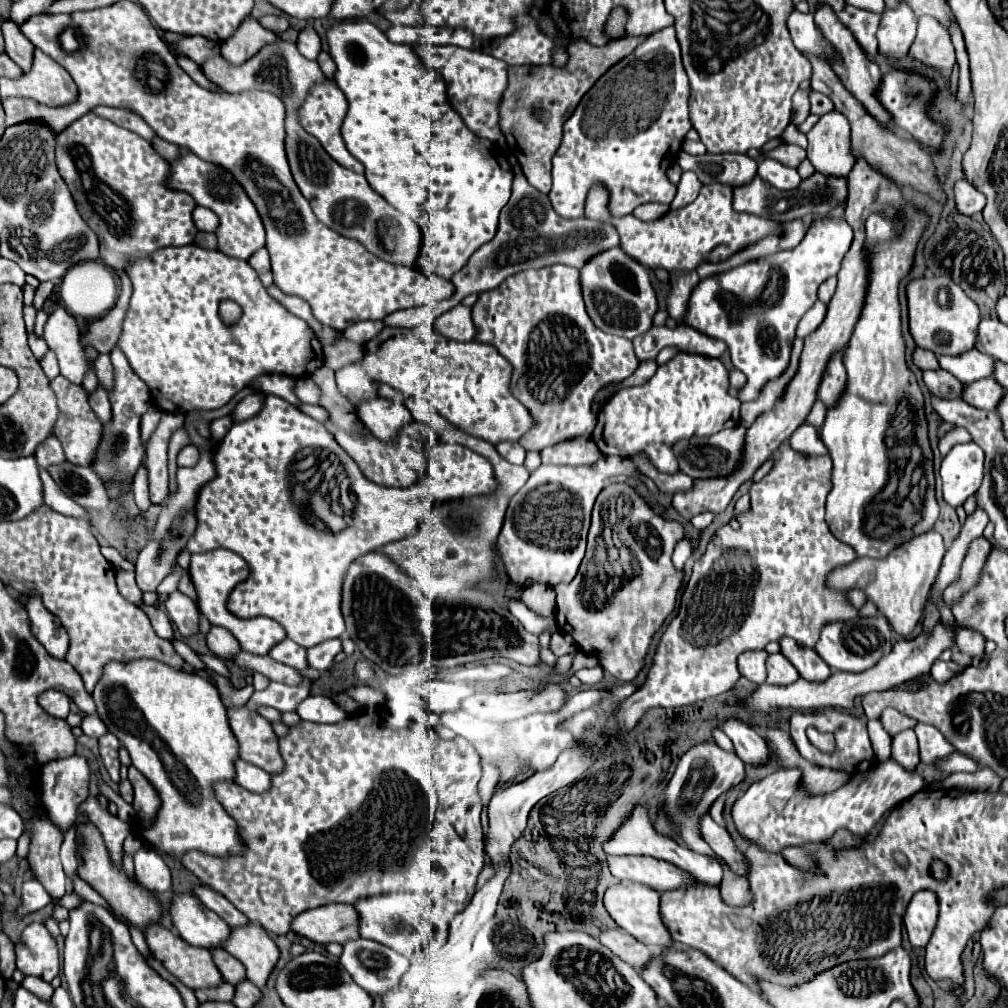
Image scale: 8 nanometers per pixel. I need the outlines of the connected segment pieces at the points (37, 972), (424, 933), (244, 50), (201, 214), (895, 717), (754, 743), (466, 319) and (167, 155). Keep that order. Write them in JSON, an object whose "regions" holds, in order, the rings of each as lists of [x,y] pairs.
{"regions":[[[[32,922],[24,928],[20,942],[14,944],[16,968],[24,976],[36,976],[52,982],[60,972],[60,956],[56,940],[42,922]]],[[[396,892],[396,894],[378,894],[360,898],[352,904],[360,914],[360,936],[372,938],[384,946],[390,946],[392,950],[400,952],[402,956],[408,956],[410,952],[422,948],[430,936],[432,922],[426,916],[426,908],[430,906],[428,894],[416,894],[416,892]]],[[[248,16],[236,28],[236,32],[222,42],[222,56],[232,64],[242,64],[254,56],[262,46],[276,40],[276,34],[266,30],[256,18]]],[[[196,206],[196,208],[194,208],[192,218],[194,218],[196,228],[202,230],[202,232],[214,232],[214,228],[218,226],[218,218],[216,218],[210,210],[206,210],[206,208],[202,208],[202,206]]],[[[894,708],[885,709],[881,715],[880,720],[883,728],[891,737],[894,737],[902,730],[907,729],[908,726],[909,728],[913,728],[916,726],[916,724],[918,724],[916,720],[912,720],[912,718],[904,716]]],[[[726,718],[722,732],[734,742],[734,750],[744,760],[744,764],[766,762],[766,742],[754,728],[746,726],[738,718]]],[[[462,304],[454,306],[452,310],[442,314],[440,318],[436,318],[434,326],[438,328],[438,332],[442,336],[458,340],[458,342],[468,342],[474,338],[474,324],[470,318],[470,308],[462,306]]],[[[154,136],[150,144],[152,144],[152,148],[154,148],[164,160],[174,160],[174,158],[180,156],[180,148],[178,148],[178,146],[174,146],[174,144],[158,138],[158,136]]]]}

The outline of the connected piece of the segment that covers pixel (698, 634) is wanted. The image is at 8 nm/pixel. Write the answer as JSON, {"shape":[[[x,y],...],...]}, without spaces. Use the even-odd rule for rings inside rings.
{"shape":[[[788,442],[774,452],[772,470],[750,488],[750,510],[736,516],[740,528],[732,530],[728,524],[722,526],[708,542],[704,556],[694,562],[680,600],[678,616],[668,624],[658,642],[646,682],[626,702],[622,702],[618,722],[624,732],[632,730],[648,708],[688,706],[696,700],[728,692],[740,678],[736,668],[738,654],[746,650],[762,650],[768,642],[778,642],[784,636],[794,638],[802,646],[814,648],[818,642],[818,628],[822,628],[826,620],[850,620],[850,616],[858,614],[848,600],[846,590],[834,590],[828,586],[828,574],[832,570],[856,560],[854,548],[836,540],[824,520],[826,496],[832,490],[830,474],[830,456],[804,456],[792,450]],[[728,548],[744,550],[748,560],[728,558]]]}

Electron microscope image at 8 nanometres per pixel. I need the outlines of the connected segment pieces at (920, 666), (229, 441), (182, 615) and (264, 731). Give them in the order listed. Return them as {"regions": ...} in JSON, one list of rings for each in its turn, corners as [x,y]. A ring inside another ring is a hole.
{"regions":[[[[940,620],[930,634],[920,632],[912,640],[898,640],[888,656],[882,656],[882,660],[876,666],[872,666],[864,672],[858,672],[858,674],[832,672],[832,676],[824,682],[806,682],[800,678],[788,686],[762,684],[762,686],[758,686],[758,690],[752,696],[748,696],[744,700],[730,696],[728,702],[730,704],[746,702],[746,706],[750,706],[754,710],[762,710],[762,712],[768,712],[770,708],[780,708],[780,706],[790,706],[790,708],[798,708],[798,710],[818,710],[818,708],[846,708],[846,710],[850,710],[854,706],[856,696],[862,696],[862,694],[868,694],[874,690],[888,690],[888,688],[900,686],[902,682],[918,678],[920,674],[926,674],[930,670],[930,666],[934,664],[934,660],[942,654],[942,650],[954,648],[954,636],[956,636],[956,630],[948,630]]],[[[264,398],[264,408],[258,412],[258,416],[236,422],[232,430],[224,436],[224,442],[220,444],[214,462],[216,478],[200,490],[196,504],[196,516],[200,526],[196,534],[188,540],[188,550],[208,552],[214,548],[226,548],[240,554],[250,564],[250,580],[238,584],[232,590],[228,610],[238,618],[268,616],[276,620],[286,630],[286,636],[302,648],[312,648],[316,644],[322,644],[324,640],[344,636],[346,626],[340,612],[340,592],[342,576],[346,574],[350,562],[354,562],[358,556],[366,552],[382,548],[388,542],[404,540],[406,536],[416,532],[420,524],[428,520],[430,512],[438,510],[442,502],[472,496],[490,496],[500,486],[490,460],[460,444],[440,444],[437,450],[432,450],[428,474],[420,483],[410,488],[400,488],[400,492],[376,486],[374,482],[362,476],[360,468],[354,462],[350,462],[350,456],[346,456],[346,452],[338,448],[336,440],[326,432],[326,428],[320,422],[302,414],[296,406],[280,398]],[[310,468],[312,472],[334,472],[338,474],[338,484],[346,484],[346,490],[352,500],[350,506],[354,510],[354,520],[350,520],[346,530],[336,534],[316,530],[298,512],[298,506],[292,500],[290,480],[300,478],[300,474],[306,474]]],[[[172,592],[172,596],[164,600],[164,606],[182,636],[192,636],[198,632],[198,608],[188,596],[182,592]]],[[[230,706],[226,708],[228,712],[228,724],[238,740],[238,756],[258,768],[264,768],[268,774],[276,774],[284,768],[282,756],[278,752],[278,738],[270,726],[270,722],[266,718],[262,718],[260,714],[248,710],[246,706]]]]}

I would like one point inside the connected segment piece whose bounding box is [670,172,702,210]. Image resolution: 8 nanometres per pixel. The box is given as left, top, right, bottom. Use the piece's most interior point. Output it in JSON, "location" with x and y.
{"location":[689,186]}

